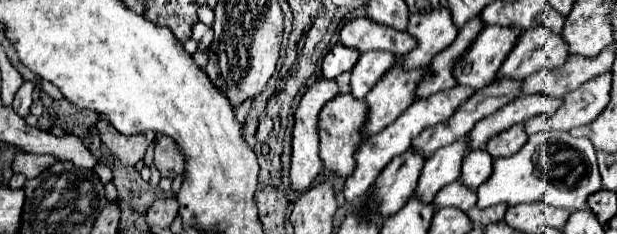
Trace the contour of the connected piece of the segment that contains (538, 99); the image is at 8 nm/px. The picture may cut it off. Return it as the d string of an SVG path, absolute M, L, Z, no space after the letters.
M521 95L515 101L507 103L505 107L497 109L493 115L481 119L475 129L469 133L469 147L477 149L487 143L493 135L523 123L531 117L545 115L553 117L555 111L561 107L563 97L549 97L549 95Z

